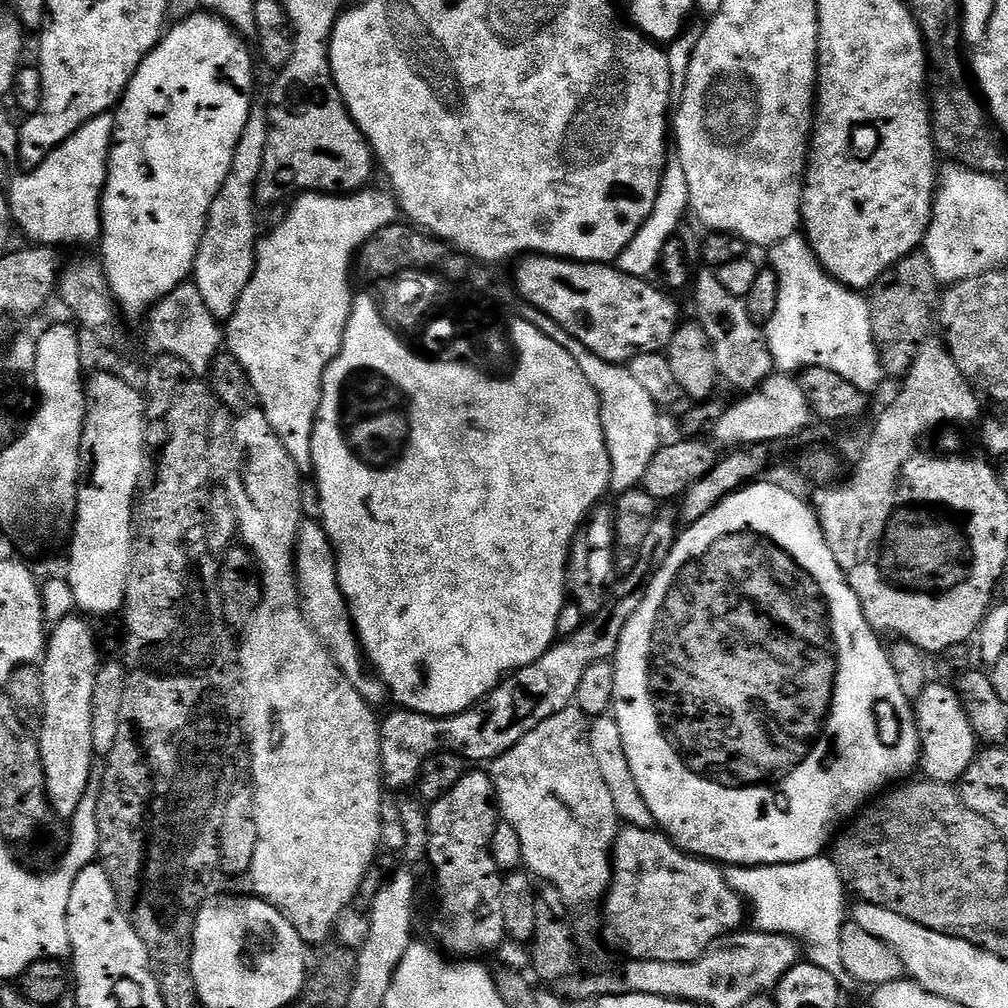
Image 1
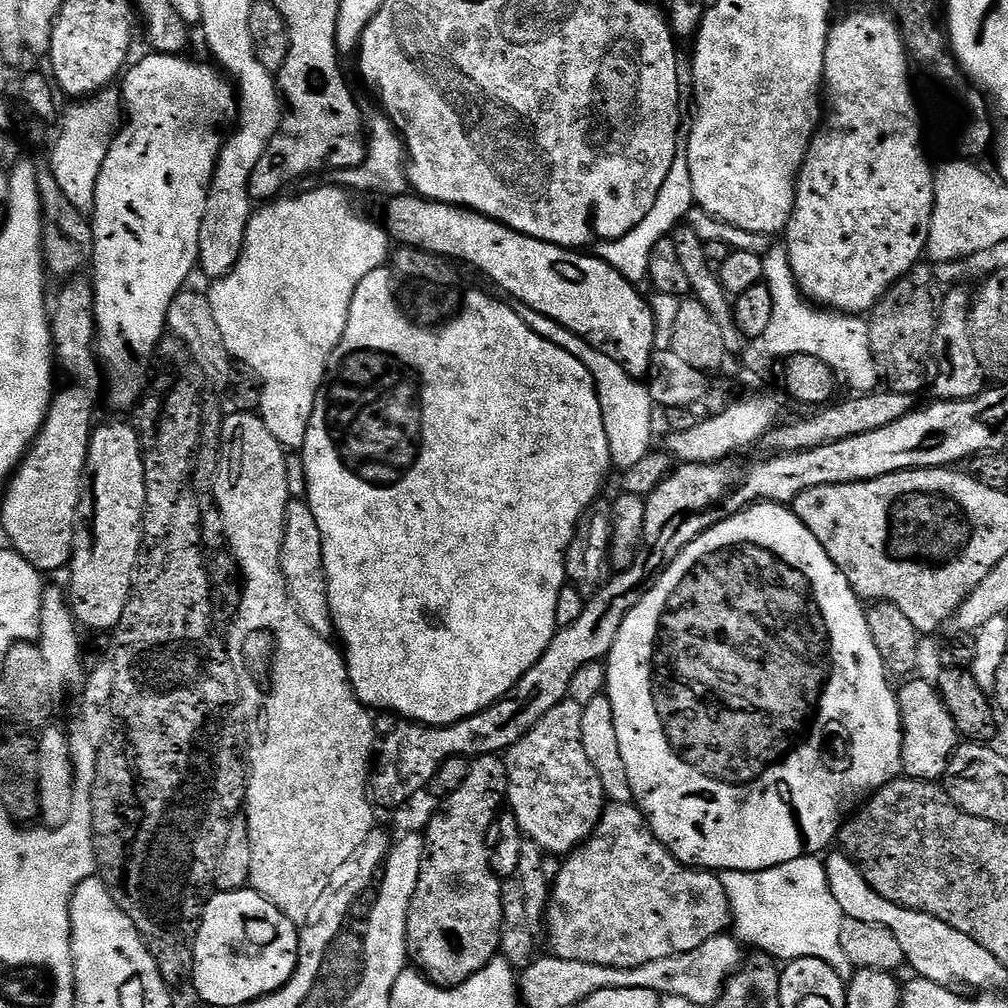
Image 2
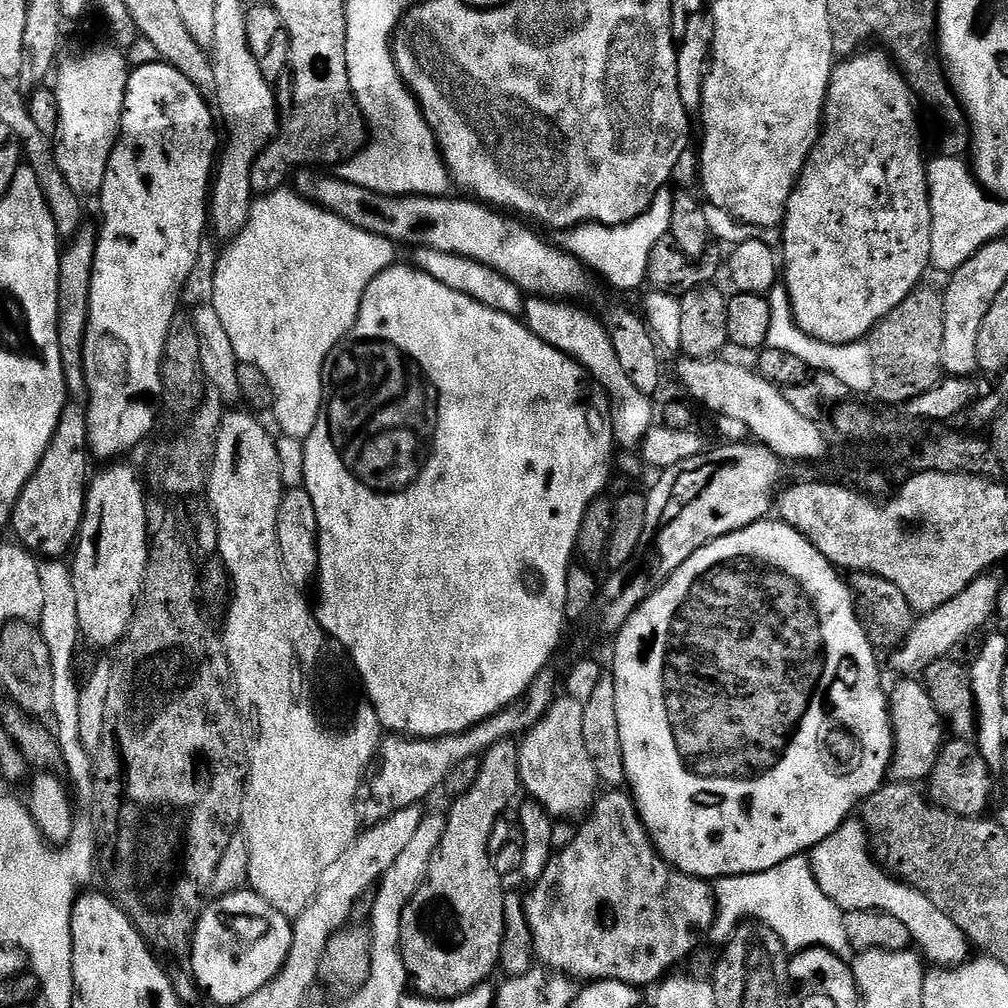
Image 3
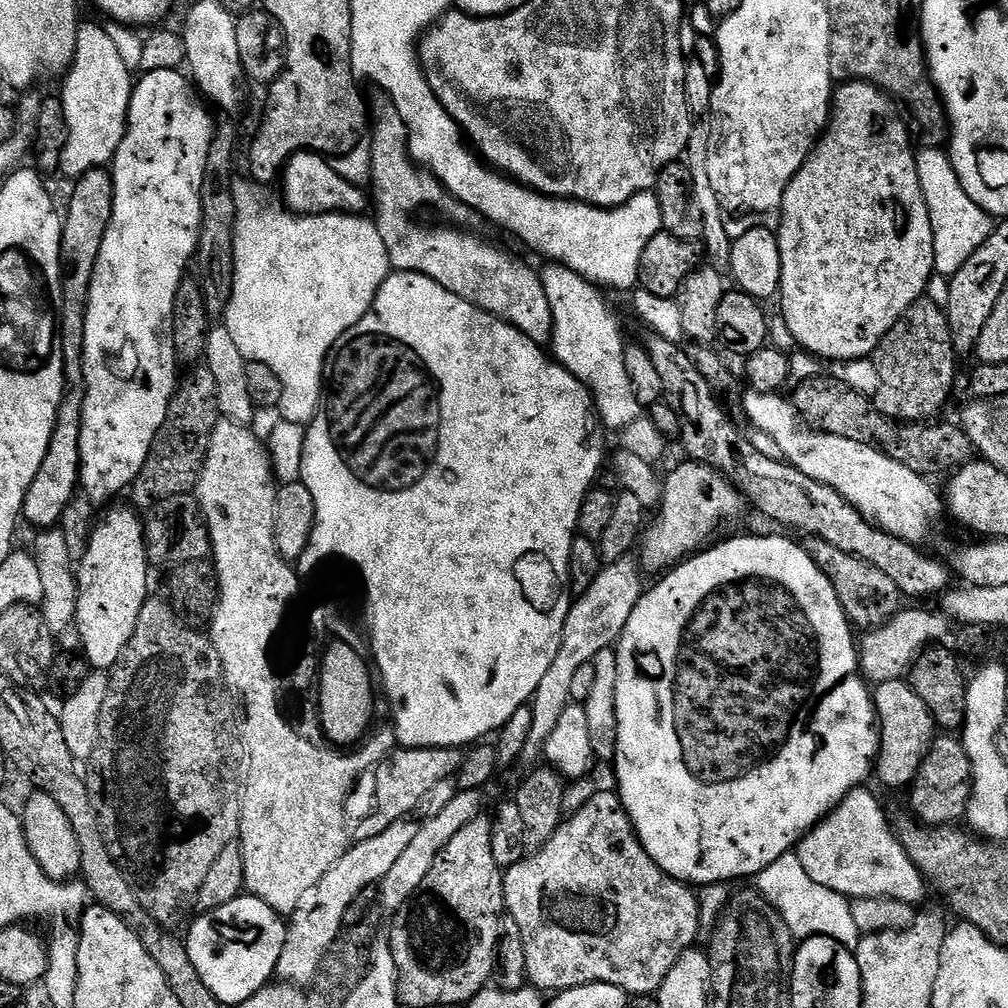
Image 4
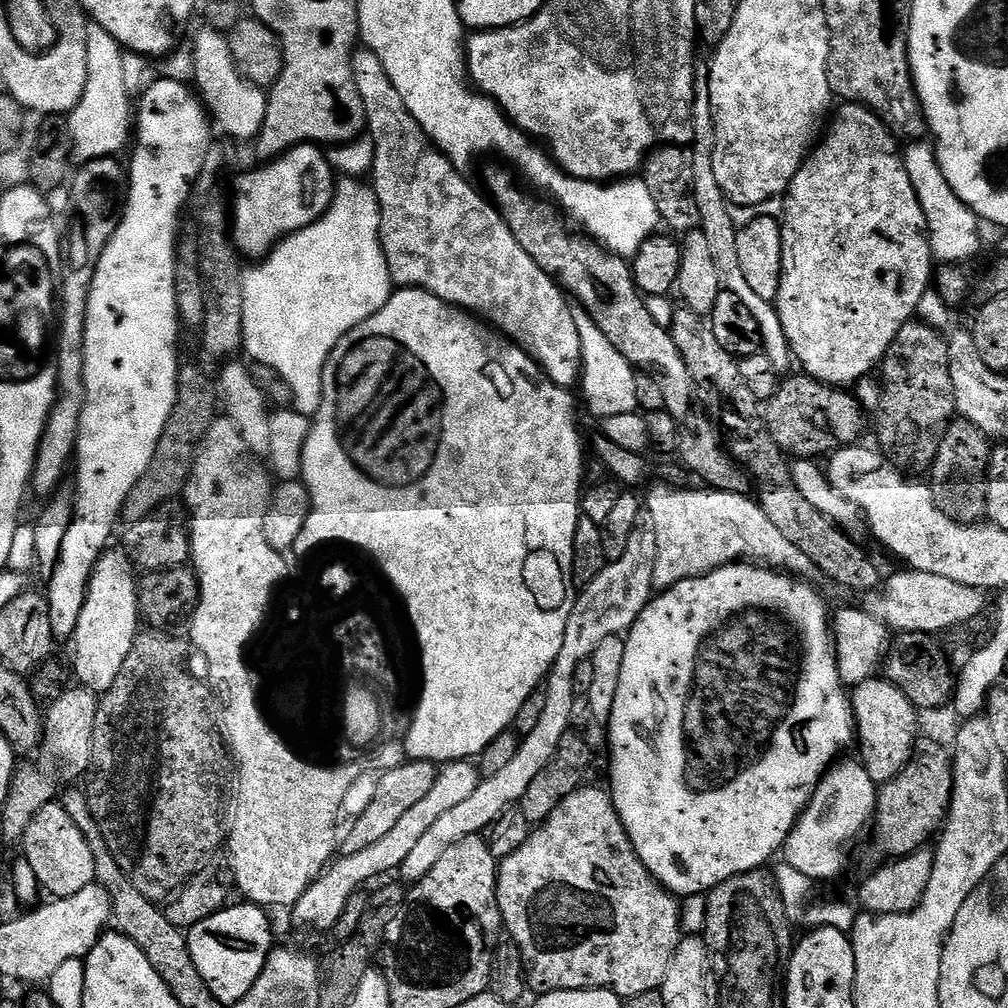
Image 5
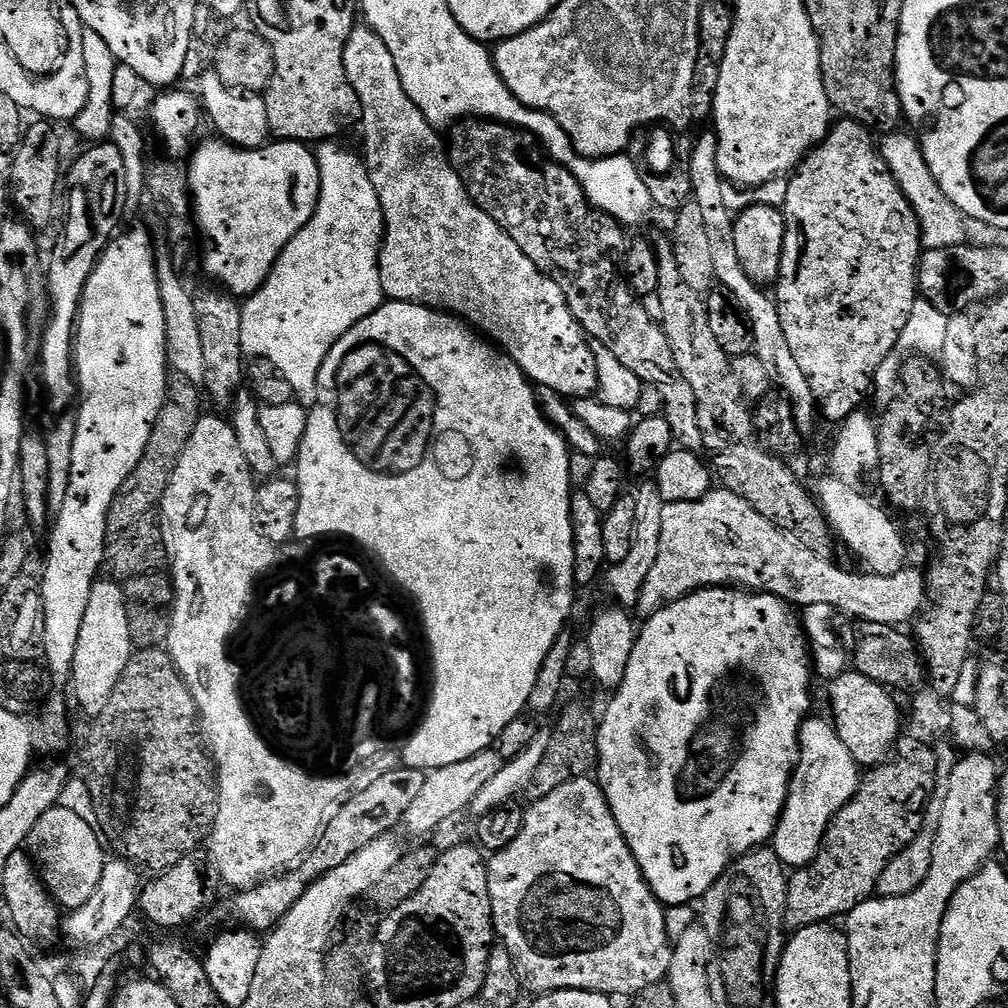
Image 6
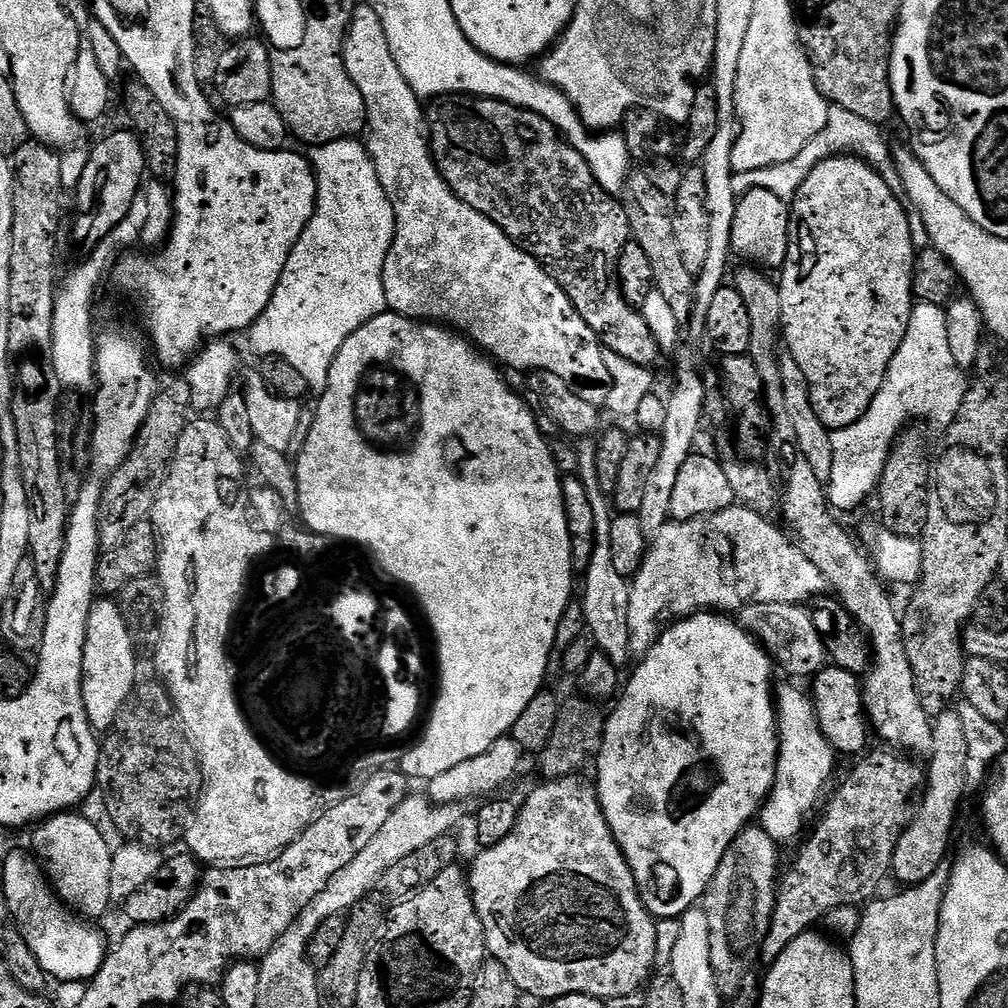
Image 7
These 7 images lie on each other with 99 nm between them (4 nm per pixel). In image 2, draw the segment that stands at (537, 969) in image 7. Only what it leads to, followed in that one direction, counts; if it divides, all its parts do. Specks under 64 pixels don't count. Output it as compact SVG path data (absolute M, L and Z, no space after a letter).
M609 803L600 816L600 824L595 832L567 857L568 860L560 868L560 873L555 873L554 883L551 885L551 900L548 903L546 927L548 926L548 944L551 955L569 960L570 962L594 962L594 966L614 966L615 968L637 968L646 966L646 962L658 962L658 958L674 958L674 954L686 954L686 950L698 950L702 942L710 942L710 938L721 935L729 927L732 911L730 902L726 898L726 886L722 886L719 875L702 868L690 868L688 865L678 862L658 842L658 838L652 833L652 827L644 813L635 803L614 804Z

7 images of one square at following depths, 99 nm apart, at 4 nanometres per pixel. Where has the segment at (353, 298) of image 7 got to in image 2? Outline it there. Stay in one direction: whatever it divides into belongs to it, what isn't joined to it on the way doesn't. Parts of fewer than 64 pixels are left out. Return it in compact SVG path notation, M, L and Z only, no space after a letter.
M331 187L316 188L293 200L280 198L257 207L248 223L239 262L206 292L210 310L214 310L214 322L218 322L218 330L222 330L222 342L226 342L233 361L240 363L241 360L260 375L262 395L258 414L266 422L266 430L278 438L285 450L304 447L306 430L328 372L328 358L343 341L352 315L350 302L354 290L358 290L358 282L362 282L366 274L385 267L390 256L387 231L377 221L376 225L367 220L352 205L353 197L345 189Z

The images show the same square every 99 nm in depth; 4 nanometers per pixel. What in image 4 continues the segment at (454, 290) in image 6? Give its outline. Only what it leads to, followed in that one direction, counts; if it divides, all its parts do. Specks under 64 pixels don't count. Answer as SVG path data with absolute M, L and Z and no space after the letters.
M377 95L376 108L374 104L374 123L370 128L370 140L372 136L372 192L374 197L374 208L376 204L376 216L374 215L374 223L378 234L382 234L382 242L386 242L386 254L388 255L389 265L398 272L417 272L426 278L434 278L434 282L438 282L438 286L446 286L446 290L450 290L451 296L458 298L466 298L466 302L477 304L482 310L486 310L490 315L497 316L499 320L504 320L510 326L514 326L518 330L522 330L522 334L526 334L534 341L534 343L541 346L547 345L552 338L552 315L550 314L550 302L546 302L546 290L542 286L537 269L527 268L520 260L515 260L508 252L503 252L500 248L495 248L488 240L483 240L480 236L475 236L472 232L463 232L460 228L419 228L418 225L412 221L412 211L415 208L448 208L453 207L454 201L449 196L448 191L444 189L444 185L440 183L440 179L432 175L426 168L421 168L411 156L408 155L408 144L406 141L406 133L404 130L404 123L402 122L398 110L394 107L391 100L387 96Z

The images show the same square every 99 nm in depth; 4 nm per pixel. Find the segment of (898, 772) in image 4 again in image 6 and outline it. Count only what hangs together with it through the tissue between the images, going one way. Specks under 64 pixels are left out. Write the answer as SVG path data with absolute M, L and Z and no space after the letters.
M849 670L838 679L831 681L832 716L838 738L846 742L846 750L854 754L854 762L861 769L871 770L891 757L897 740L902 735L900 729L900 708L891 691L884 685L866 678L866 674Z

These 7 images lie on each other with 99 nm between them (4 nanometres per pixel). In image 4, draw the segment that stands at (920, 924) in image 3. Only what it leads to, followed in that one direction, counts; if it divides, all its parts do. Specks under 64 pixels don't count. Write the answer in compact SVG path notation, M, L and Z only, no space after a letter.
M861 786L859 788L853 788L851 792L848 793L848 797L838 805L834 811L828 816L824 817L803 840L800 841L798 845L798 855L800 861L802 862L803 868L806 870L806 874L810 874L810 878L814 878L814 882L818 882L818 886L826 886L826 890L834 890L838 894L847 896L852 900L879 900L881 898L886 900L901 900L907 904L913 906L920 906L920 903L924 900L924 895L930 892L929 885L926 883L924 875L914 866L914 862L906 854L906 850L900 844L900 840L897 839L896 833L894 831L893 825L888 824L888 816L884 813L884 808L880 805L880 800L872 792L867 792L867 787Z

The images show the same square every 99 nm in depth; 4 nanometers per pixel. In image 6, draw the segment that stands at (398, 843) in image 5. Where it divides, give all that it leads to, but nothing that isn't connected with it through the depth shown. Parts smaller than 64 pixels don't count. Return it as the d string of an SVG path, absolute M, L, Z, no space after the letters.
M489 750L479 752L462 762L454 762L454 766L442 766L431 769L425 775L422 782L422 790L411 805L410 810L406 810L402 821L403 827L408 827L408 832L412 836L428 836L439 824L447 822L451 816L456 816L460 811L471 809L474 798L478 798L482 788L502 767L502 757L499 752Z

